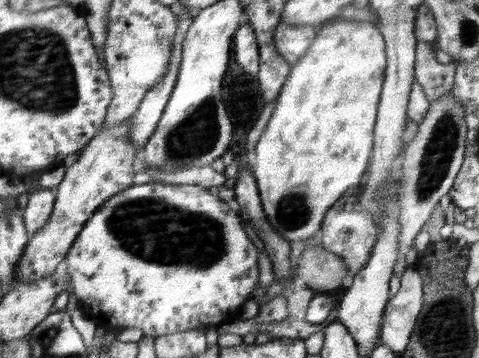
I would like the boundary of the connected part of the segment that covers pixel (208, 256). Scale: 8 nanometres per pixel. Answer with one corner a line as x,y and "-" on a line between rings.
159,181
149,182
142,185
131,184
129,188
119,192
119,197
111,197
99,213
91,218
91,225
83,229
83,237
79,237
79,245
67,252
66,264
67,275
69,276
70,287
73,294
85,311
85,313
97,324
106,330
118,331
126,328
136,328
143,332
143,335
159,337
162,335
181,333
183,331
197,330
201,325
211,325
213,319
223,319
228,322
236,318
237,307
241,307
245,301
249,301
249,295
255,293
255,279
249,275
249,271
257,265
259,253
255,245
249,241
247,233
241,227
241,219
223,203
218,195
211,195
207,188
196,184
162,184

